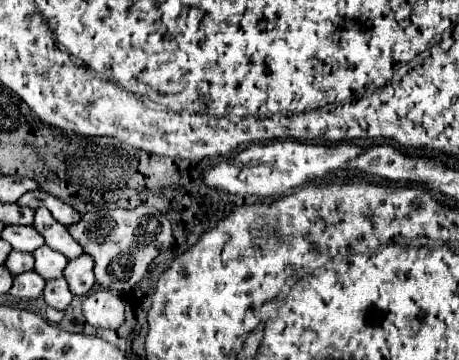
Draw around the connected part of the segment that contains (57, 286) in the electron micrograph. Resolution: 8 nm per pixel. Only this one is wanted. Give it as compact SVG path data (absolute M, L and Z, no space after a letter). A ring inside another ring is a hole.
M60 277L60 279L50 279L50 281L46 281L44 301L46 301L50 307L54 307L54 309L64 311L64 309L70 305L70 301L72 301L72 293L70 293L70 289L68 289L66 279Z

